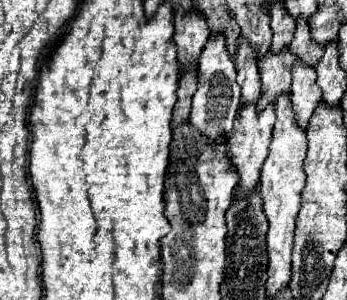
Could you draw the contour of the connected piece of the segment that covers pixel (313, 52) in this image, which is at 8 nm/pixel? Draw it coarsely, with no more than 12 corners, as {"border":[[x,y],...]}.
{"border":[[296,19],[290,51],[316,65],[324,47],[314,43],[308,21]]}

